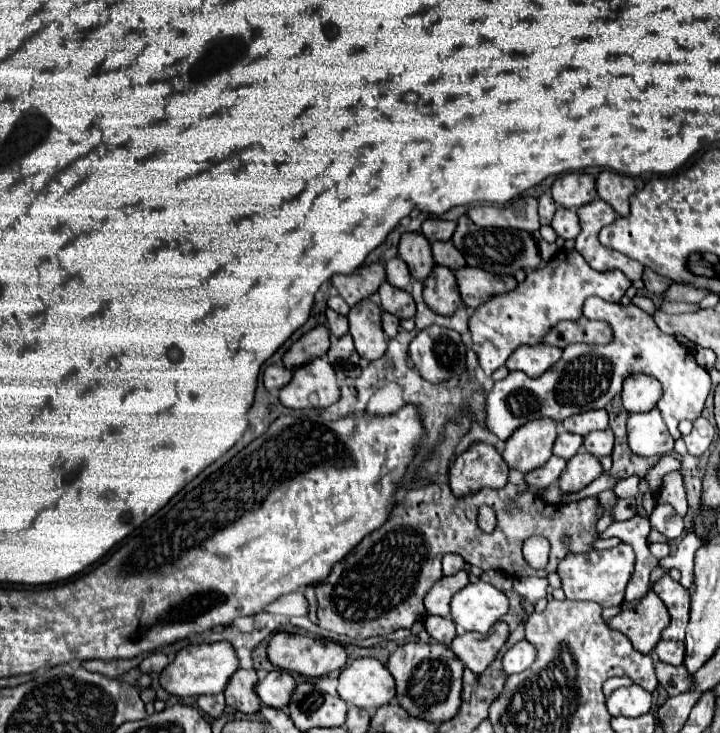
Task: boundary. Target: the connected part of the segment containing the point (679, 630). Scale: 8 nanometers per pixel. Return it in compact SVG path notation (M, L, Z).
M667 573L653 583L651 587L667 605L671 623L663 631L663 639L673 639L673 641L683 641L685 639L685 627L689 623L689 591L681 587L681 583L673 581Z

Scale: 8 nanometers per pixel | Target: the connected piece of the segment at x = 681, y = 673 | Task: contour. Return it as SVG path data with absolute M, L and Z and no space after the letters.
M655 661L655 675L657 681L661 683L661 687L669 693L669 695L679 695L685 693L691 687L691 675L685 671L683 665L669 665L663 661Z

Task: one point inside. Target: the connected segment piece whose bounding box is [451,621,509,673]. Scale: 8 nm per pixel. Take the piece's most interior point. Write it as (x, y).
(475, 651)

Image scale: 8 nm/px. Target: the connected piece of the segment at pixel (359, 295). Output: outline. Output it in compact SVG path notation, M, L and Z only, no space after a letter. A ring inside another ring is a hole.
M381 263L363 265L349 275L335 275L331 279L347 305L357 305L361 299L373 295L379 289L381 281L385 281L385 267Z

